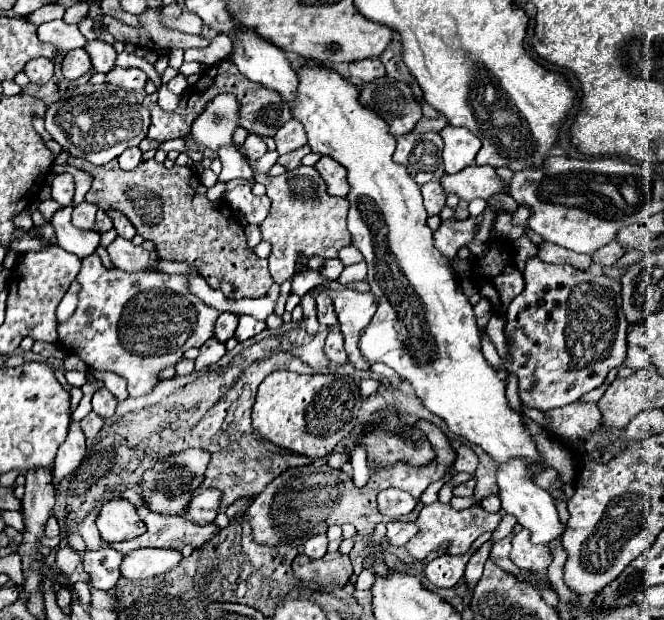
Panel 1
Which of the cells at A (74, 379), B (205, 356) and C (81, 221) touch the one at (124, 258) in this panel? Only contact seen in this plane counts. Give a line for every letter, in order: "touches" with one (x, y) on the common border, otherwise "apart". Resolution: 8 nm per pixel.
A: apart
B: apart
C: apart

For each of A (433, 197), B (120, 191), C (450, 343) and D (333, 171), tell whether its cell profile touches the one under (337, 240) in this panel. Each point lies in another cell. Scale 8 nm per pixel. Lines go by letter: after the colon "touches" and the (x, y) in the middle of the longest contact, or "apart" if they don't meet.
A: apart
B: touches (269, 271)
C: touches (347, 220)
D: touches (326, 185)

